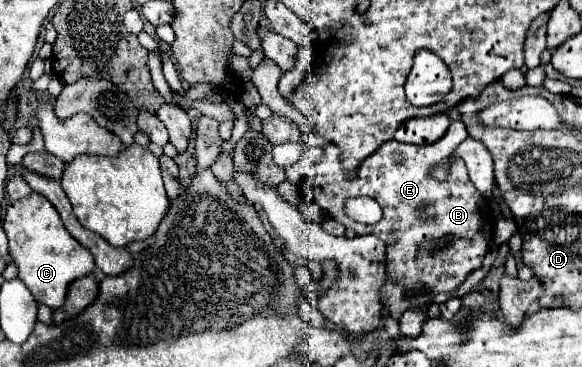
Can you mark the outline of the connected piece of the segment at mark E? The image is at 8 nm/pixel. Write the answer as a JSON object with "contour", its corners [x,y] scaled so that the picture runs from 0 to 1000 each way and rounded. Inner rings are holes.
{"contour":[[[784,327],[773,338],[770,360],[749,387],[749,392],[735,392],[735,398],[718,398],[718,392],[694,392],[694,387],[680,387],[680,381],[670,381],[663,392],[656,392],[649,403],[649,414],[643,414],[639,425],[632,425],[632,436],[622,441],[615,474],[608,490],[598,490],[591,480],[591,463],[588,463],[588,436],[584,436],[584,409],[574,398],[574,392],[557,392],[553,409],[553,436],[543,441],[543,480],[540,480],[540,545],[543,556],[574,599],[588,605],[591,616],[598,621],[608,621],[615,638],[632,638],[639,632],[643,643],[653,643],[653,654],[660,654],[663,665],[663,736],[670,752],[677,752],[687,774],[663,774],[653,796],[656,807],[656,823],[670,839],[670,861],[677,872],[687,872],[687,861],[698,850],[698,839],[722,839],[722,834],[735,834],[746,823],[739,807],[718,807],[718,812],[708,812],[708,817],[698,817],[694,807],[694,785],[708,785],[711,774],[725,785],[732,785],[732,796],[742,796],[742,801],[753,801],[753,796],[777,796],[784,790],[814,736],[821,736],[828,725],[828,708],[838,687],[838,649],[835,643],[739,643],[739,616],[746,610],[742,599],[749,594],[749,578],[746,578],[746,561],[742,550],[749,550],[746,540],[746,523],[739,523],[742,512],[742,452],[749,441],[766,441],[773,436],[773,469],[801,469],[801,452],[797,441],[780,425],[784,403],[790,398],[790,387],[797,387],[804,376],[804,360],[801,360],[801,343],[794,327]],[[612,534],[632,534],[632,540],[643,540],[653,561],[656,561],[656,599],[646,605],[643,616],[625,616],[625,610],[615,610],[608,605],[605,594],[598,594],[591,583],[591,545],[595,540],[612,540]]]}

